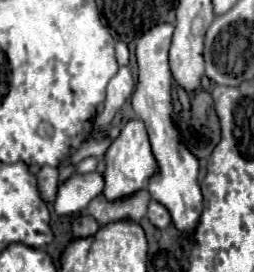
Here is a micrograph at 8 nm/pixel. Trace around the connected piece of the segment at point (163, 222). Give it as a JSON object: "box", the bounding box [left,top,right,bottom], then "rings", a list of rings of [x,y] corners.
{"box":[147,201,171,229],"rings":[[[149,201],[149,213],[147,213],[147,217],[149,217],[149,221],[155,225],[155,227],[159,227],[159,229],[165,229],[169,223],[171,223],[171,215],[169,215],[169,211],[161,205],[161,203],[157,203],[157,201]]]}

